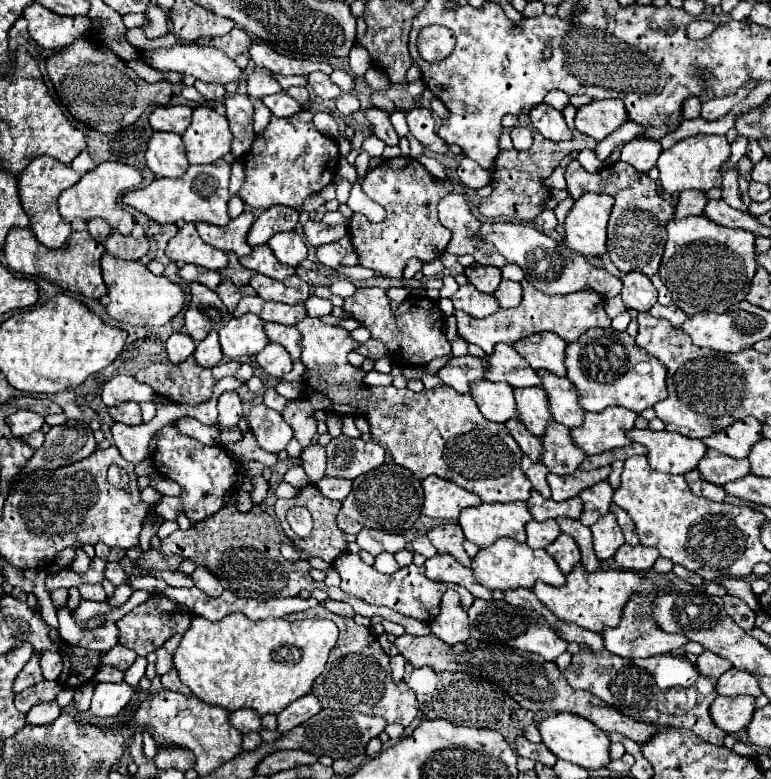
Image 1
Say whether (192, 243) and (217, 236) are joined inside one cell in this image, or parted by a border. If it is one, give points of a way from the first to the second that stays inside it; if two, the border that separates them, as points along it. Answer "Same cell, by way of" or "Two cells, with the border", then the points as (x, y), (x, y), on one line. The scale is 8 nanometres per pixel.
Two cells, with the border (195, 224), (198, 234), (205, 243), (228, 254)

